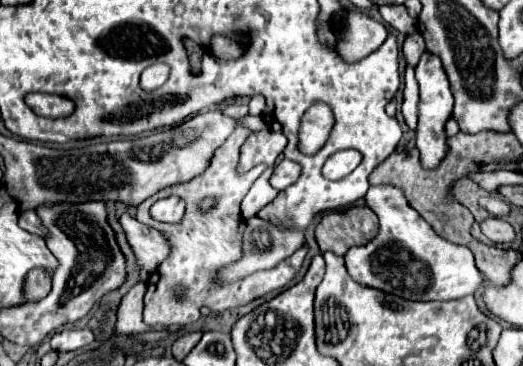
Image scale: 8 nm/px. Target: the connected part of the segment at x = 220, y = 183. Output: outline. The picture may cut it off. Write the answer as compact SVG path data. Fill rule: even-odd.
M237 127L231 137L221 145L221 149L217 151L217 155L213 157L209 171L205 171L205 175L189 181L189 183L181 183L177 187L167 187L165 191L159 191L157 195L145 199L145 203L141 203L135 211L135 217L149 225L149 227L157 227L161 231L167 231L167 237L171 241L171 255L169 259L165 259L165 263L161 263L161 267L157 267L157 271L147 279L147 293L145 293L145 311L143 311L143 321L153 327L153 325L163 325L157 329L149 329L145 333L133 335L135 341L141 343L155 343L155 341L163 341L165 337L169 337L169 333L173 331L173 327L183 327L187 323L195 323L199 321L199 309L203 305L207 305L209 309L213 309L213 313L223 313L241 305L247 305L259 297L265 297L273 291L281 291L285 289L285 285L289 281L295 279L295 275L299 273L303 259L309 251L307 245L303 245L301 249L297 249L289 259L281 261L277 267L269 269L269 271L257 271L253 275L247 275L245 279L233 281L233 283L221 283L219 281L219 269L223 269L229 263L235 263L241 259L243 255L243 233L245 233L245 219L241 217L241 201L247 195L249 187L253 185L253 181L267 169L267 165L257 165L253 167L249 173L245 175L237 175L235 167L239 161L239 149L245 143L245 139L251 135L253 131L245 129L245 127ZM177 195L179 199L185 201L187 209L185 215L179 223L161 223L155 221L149 213L151 205L159 199ZM203 197L215 197L217 203L209 213L201 213L199 209L199 201ZM177 285L185 285L185 297L183 299L175 299L175 287Z

